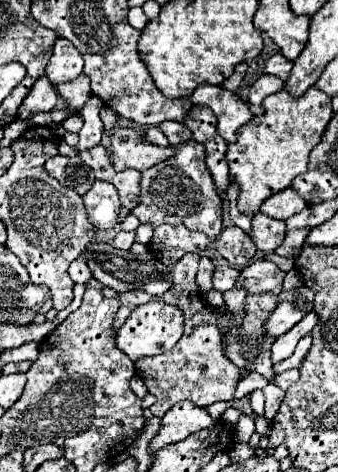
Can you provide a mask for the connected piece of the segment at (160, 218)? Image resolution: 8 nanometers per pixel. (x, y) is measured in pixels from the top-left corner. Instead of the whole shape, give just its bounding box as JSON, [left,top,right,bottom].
[131,140,221,242]

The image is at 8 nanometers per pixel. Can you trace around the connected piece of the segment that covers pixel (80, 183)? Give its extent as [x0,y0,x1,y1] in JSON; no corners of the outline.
[45,156,95,194]

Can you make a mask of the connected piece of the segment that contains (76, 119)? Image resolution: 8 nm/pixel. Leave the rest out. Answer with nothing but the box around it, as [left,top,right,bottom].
[59,114,83,134]

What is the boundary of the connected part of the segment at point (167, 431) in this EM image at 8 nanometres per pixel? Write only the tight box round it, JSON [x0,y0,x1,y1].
[151,402,219,454]

